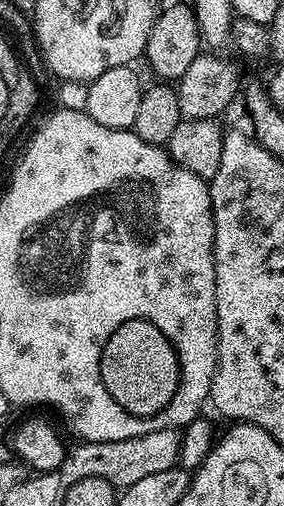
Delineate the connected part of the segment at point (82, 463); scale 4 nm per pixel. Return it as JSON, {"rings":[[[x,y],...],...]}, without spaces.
{"rings":[[[178,429],[148,431],[148,435],[140,435],[136,439],[120,439],[108,443],[79,440],[78,446],[67,452],[64,462],[70,470],[70,477],[75,481],[84,479],[82,473],[94,473],[94,465],[98,465],[98,473],[102,473],[100,479],[119,490],[124,490],[139,479],[145,479],[147,475],[156,475],[159,471],[175,468],[178,465],[181,442]]]}

